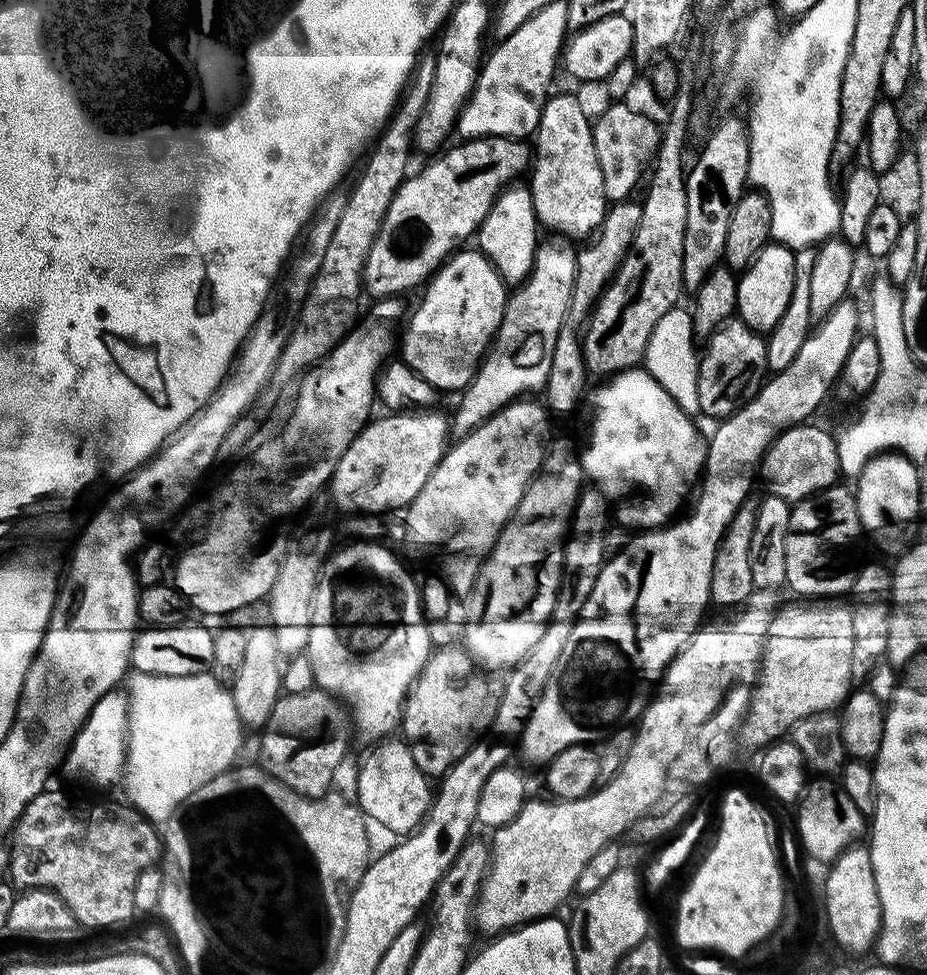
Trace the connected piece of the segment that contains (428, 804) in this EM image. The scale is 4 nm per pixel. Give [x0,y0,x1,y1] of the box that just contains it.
[356,742,434,834]

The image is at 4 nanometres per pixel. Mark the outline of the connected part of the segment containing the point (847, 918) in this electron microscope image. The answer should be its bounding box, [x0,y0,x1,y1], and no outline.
[829,846,880,954]

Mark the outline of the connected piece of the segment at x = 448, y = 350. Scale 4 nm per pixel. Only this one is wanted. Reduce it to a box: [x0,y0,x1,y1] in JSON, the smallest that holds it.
[398,248,510,394]

